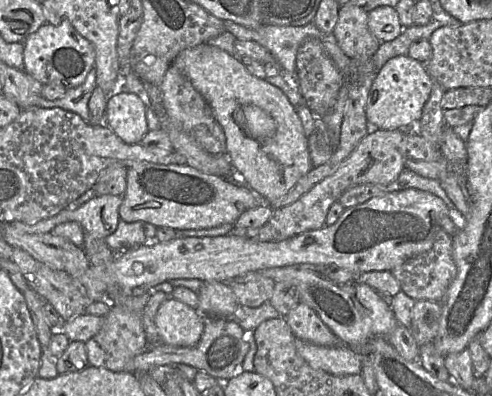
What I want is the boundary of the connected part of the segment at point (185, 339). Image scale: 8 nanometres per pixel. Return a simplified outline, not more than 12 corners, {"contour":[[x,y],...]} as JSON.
{"contour":[[173,296],[154,318],[159,343],[196,345],[204,317]]}

